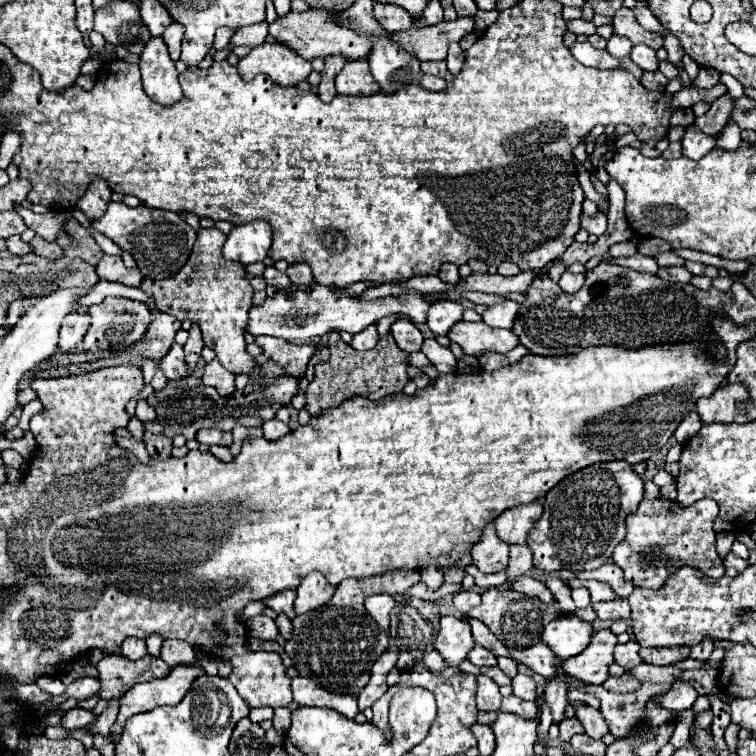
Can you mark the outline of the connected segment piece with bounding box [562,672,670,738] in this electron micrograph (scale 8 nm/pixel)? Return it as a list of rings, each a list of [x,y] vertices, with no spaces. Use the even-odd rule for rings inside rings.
[[[562,672],[562,678],[568,684],[568,688],[580,688],[582,692],[594,694],[600,700],[600,712],[602,712],[604,720],[608,722],[610,732],[616,738],[626,736],[632,730],[632,726],[636,726],[642,720],[646,698],[650,698],[652,694],[656,694],[660,690],[670,688],[670,684],[642,684],[636,692],[614,694],[614,692],[604,690],[602,686],[584,684],[582,680],[574,680],[572,676],[568,676],[564,672]]]

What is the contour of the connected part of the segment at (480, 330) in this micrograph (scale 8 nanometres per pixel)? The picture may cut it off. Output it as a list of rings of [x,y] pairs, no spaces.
[[[458,322],[448,332],[448,338],[462,346],[468,356],[480,356],[484,352],[510,352],[520,344],[512,330],[492,328],[484,322]]]

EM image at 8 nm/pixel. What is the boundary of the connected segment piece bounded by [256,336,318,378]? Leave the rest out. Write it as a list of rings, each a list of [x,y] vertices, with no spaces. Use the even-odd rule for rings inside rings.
[[[258,336],[256,344],[262,348],[262,354],[268,360],[274,360],[276,366],[284,368],[284,372],[288,376],[296,376],[300,378],[306,372],[308,360],[314,356],[314,352],[318,350],[316,344],[304,344],[304,346],[296,346],[290,344],[286,340],[280,338],[268,338],[268,336]]]

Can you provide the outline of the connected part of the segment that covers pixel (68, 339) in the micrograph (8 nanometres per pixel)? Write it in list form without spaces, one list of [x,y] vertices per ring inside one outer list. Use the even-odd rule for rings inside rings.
[[[74,312],[74,326],[62,326],[60,328],[60,344],[58,350],[62,352],[78,352],[80,350],[80,342],[88,330],[88,316],[86,314],[78,314]]]

